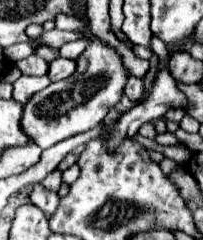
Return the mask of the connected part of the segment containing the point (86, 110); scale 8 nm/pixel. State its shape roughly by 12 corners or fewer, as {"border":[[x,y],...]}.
{"border":[[92,31],[74,75],[28,99],[40,149],[102,123],[128,71]]}

